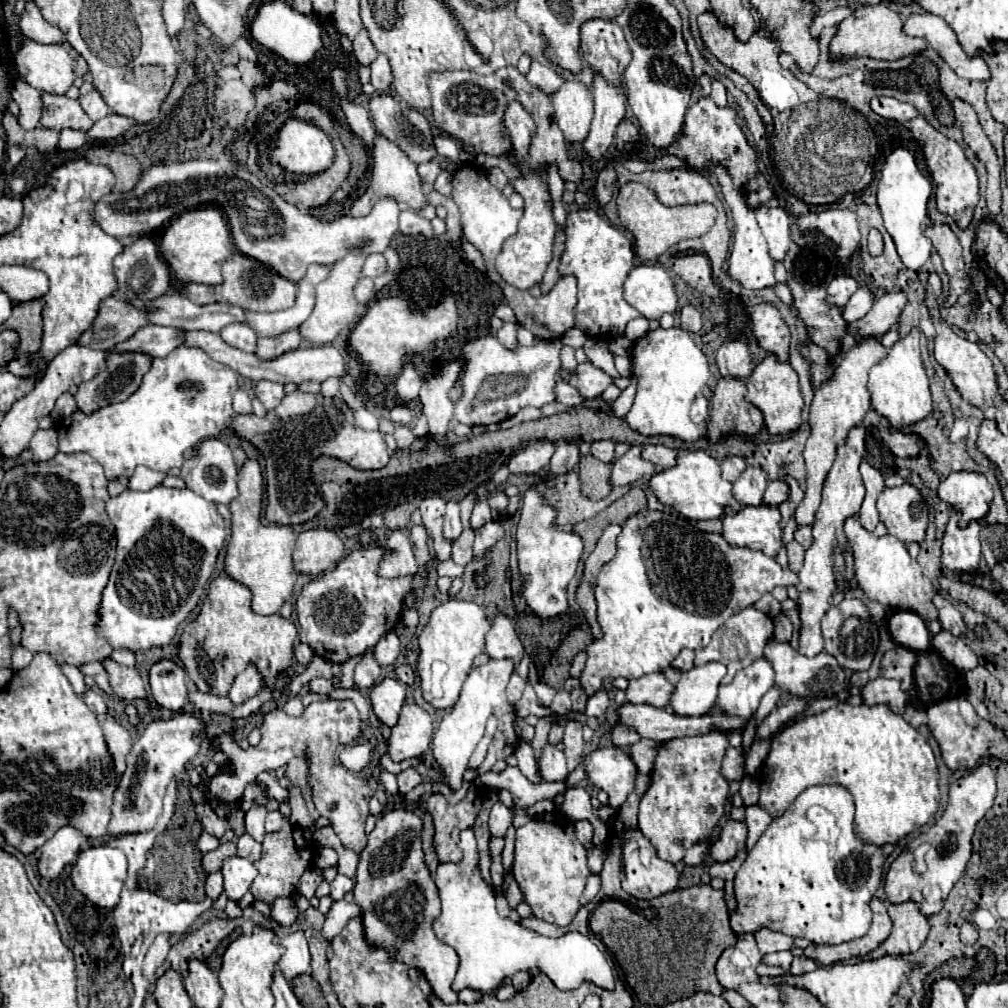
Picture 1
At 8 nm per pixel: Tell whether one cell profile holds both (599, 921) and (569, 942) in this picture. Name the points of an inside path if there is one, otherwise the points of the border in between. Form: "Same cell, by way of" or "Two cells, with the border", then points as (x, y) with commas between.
Two cells, with the border (521, 922), (527, 928), (533, 929), (546, 937), (556, 938), (570, 931), (578, 931), (578, 933), (588, 935), (598, 947)

